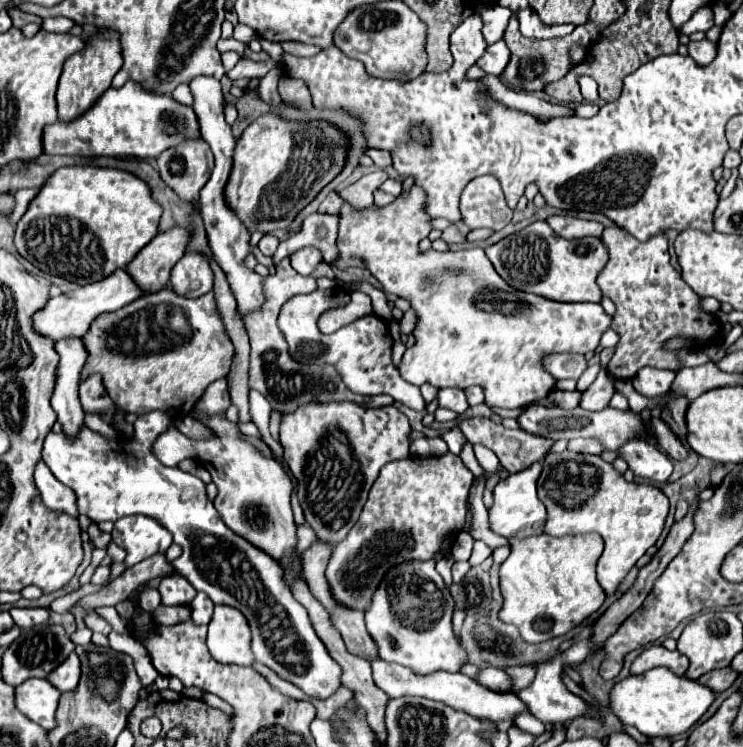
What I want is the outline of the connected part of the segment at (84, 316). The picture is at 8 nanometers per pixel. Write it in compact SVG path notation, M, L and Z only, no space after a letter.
M120 268L100 282L86 284L76 292L68 292L68 294L60 294L56 298L50 298L48 306L44 306L44 310L40 310L40 314L36 314L36 318L34 318L36 330L40 330L40 334L52 336L54 340L60 340L60 338L66 338L72 334L84 336L94 318L98 318L100 314L106 314L106 312L120 310L122 306L134 302L140 296L144 296L144 290L138 288L138 284L132 280L132 276Z

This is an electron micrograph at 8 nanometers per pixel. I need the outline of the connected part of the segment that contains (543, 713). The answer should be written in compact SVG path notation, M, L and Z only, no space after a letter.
M590 638L580 640L578 644L574 644L572 648L568 648L566 652L562 652L558 658L554 658L552 662L540 664L536 668L536 680L518 692L518 698L528 706L528 710L544 724L556 724L556 722L570 722L578 716L598 716L598 712L594 708L590 708L582 698L574 696L562 682L562 664L570 662L570 660L584 660L588 656L590 650Z

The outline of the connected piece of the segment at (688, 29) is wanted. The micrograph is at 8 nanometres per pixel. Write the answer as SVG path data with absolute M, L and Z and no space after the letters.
M711 5L702 6L694 12L694 16L680 28L680 34L694 34L694 32L706 32L714 25L714 13Z

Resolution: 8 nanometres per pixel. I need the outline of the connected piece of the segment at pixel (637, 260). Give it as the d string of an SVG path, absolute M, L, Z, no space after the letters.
M610 226L604 228L602 242L610 250L610 260L598 278L598 286L604 296L616 304L612 330L620 336L612 360L606 366L614 380L632 380L638 370L646 366L680 370L680 348L666 350L666 342L674 336L684 338L696 348L712 346L722 340L722 324L716 314L708 314L700 308L700 296L670 266L668 238L664 232L640 242L626 228Z

